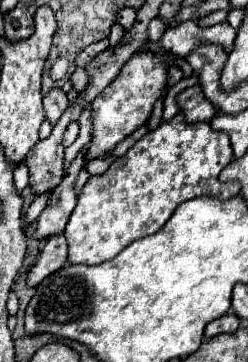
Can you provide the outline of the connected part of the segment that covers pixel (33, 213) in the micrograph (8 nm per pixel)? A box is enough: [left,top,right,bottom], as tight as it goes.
[25,191,53,225]

